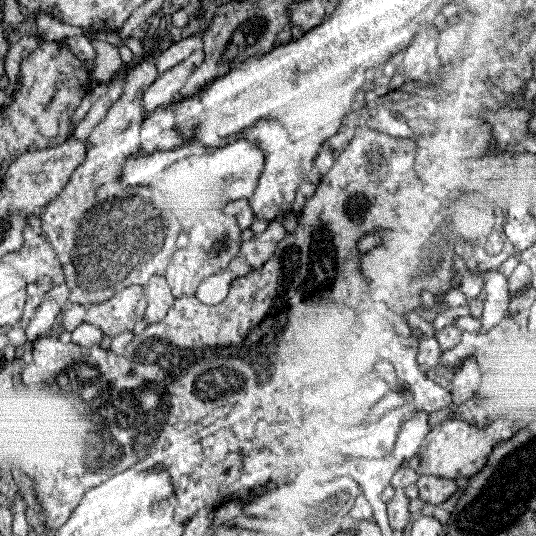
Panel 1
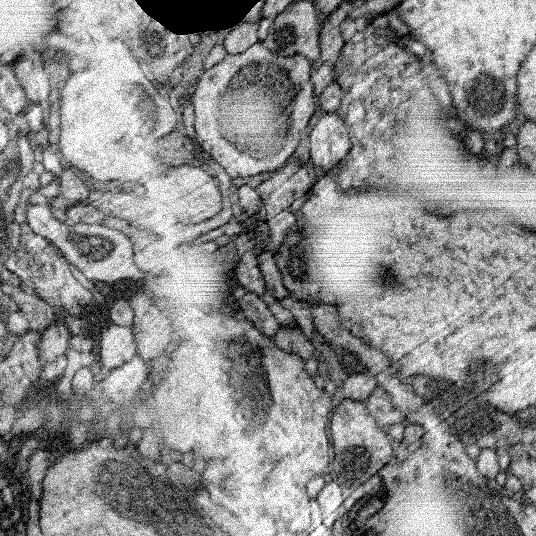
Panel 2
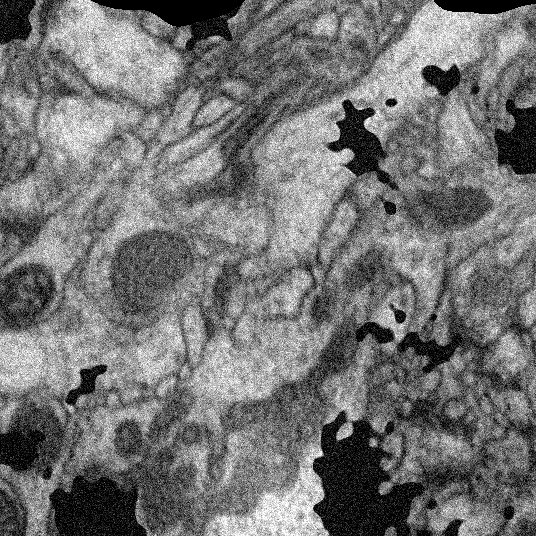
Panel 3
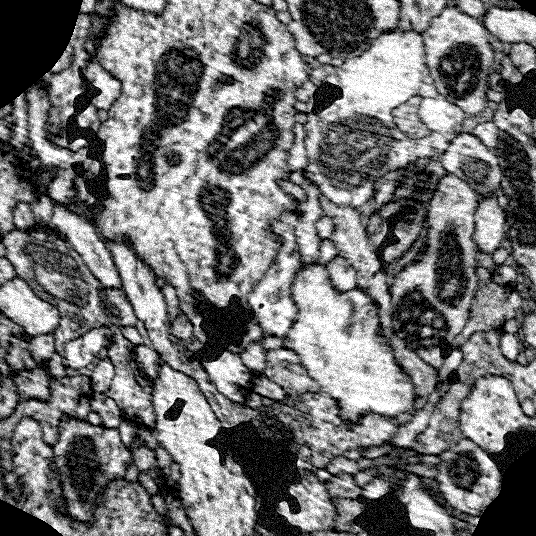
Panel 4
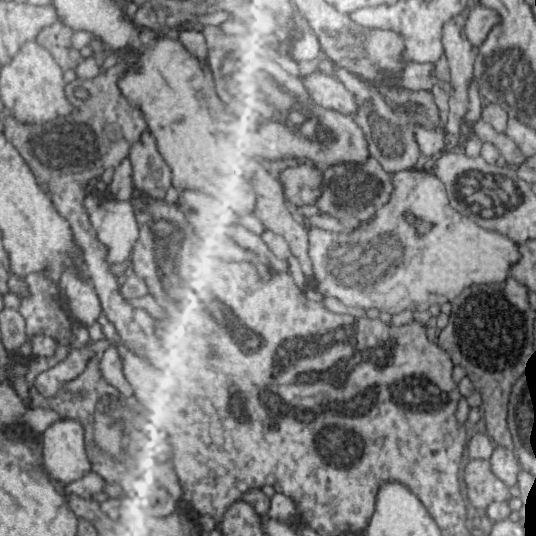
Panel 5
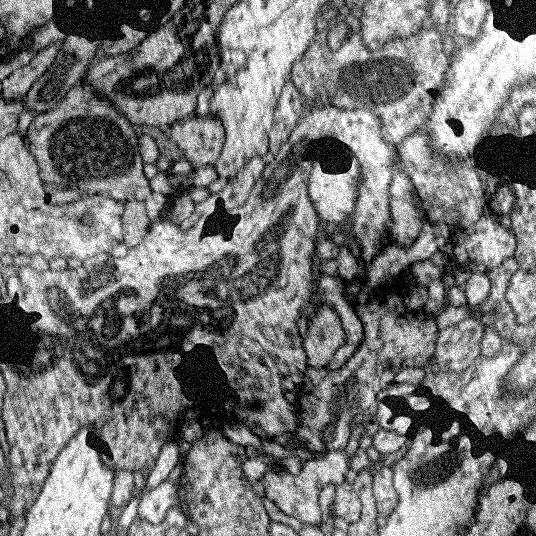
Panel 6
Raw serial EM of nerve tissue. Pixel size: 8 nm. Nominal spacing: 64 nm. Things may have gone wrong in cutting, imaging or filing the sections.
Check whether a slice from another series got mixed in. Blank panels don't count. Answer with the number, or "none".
2

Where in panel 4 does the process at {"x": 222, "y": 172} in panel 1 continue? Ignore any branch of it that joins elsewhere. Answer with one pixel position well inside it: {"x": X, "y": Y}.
{"x": 343, "y": 281}

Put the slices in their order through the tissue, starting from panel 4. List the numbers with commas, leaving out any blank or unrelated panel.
4, 5, 6, 3, 1

